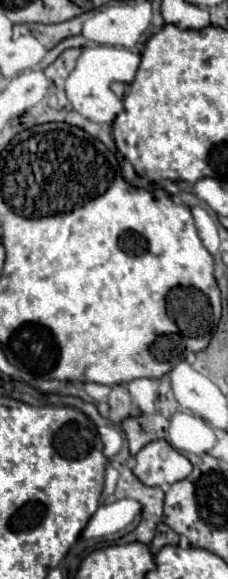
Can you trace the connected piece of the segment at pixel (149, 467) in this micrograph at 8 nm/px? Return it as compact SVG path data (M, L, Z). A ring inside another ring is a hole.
M163 439L147 443L135 455L133 463L135 477L149 487L173 485L181 479L187 479L191 471L193 471L191 461Z

